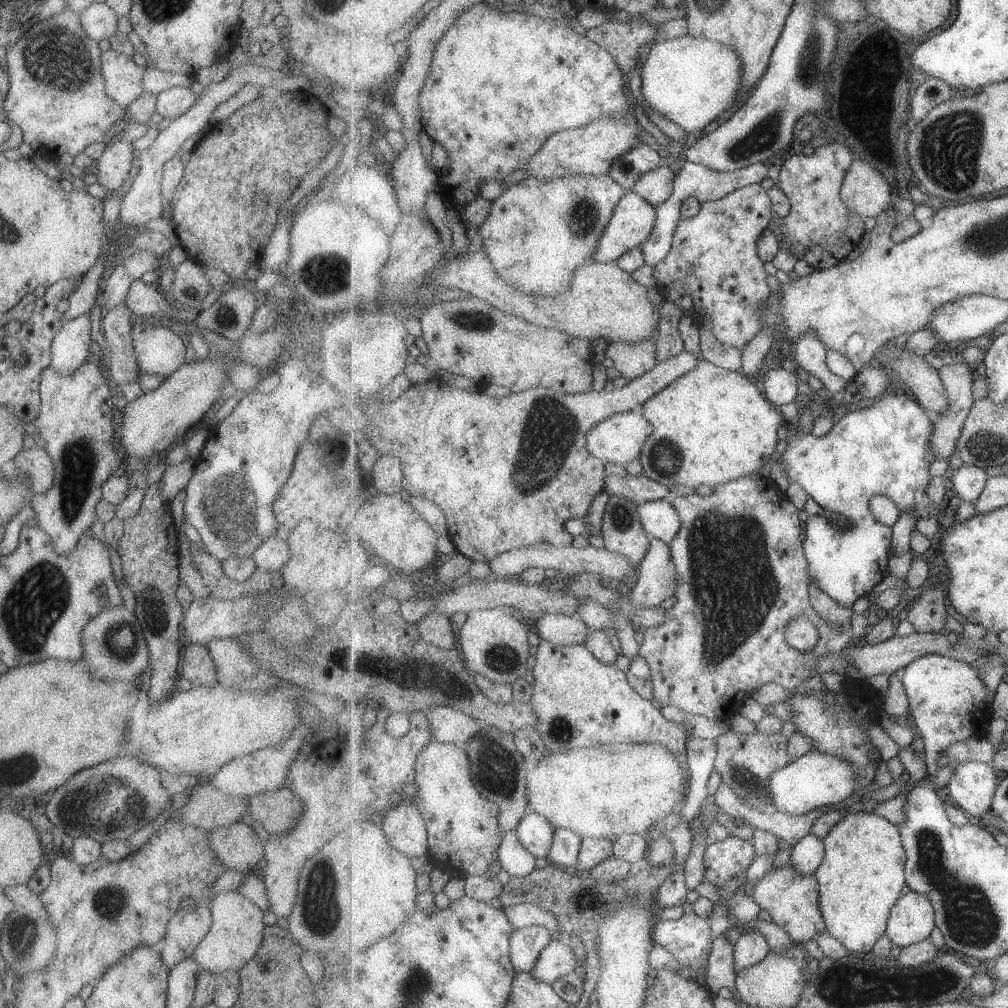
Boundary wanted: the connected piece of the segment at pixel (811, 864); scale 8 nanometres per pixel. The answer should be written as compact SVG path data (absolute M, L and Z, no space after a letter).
M809 833L800 839L790 853L789 864L799 874L816 874L825 860L825 842Z

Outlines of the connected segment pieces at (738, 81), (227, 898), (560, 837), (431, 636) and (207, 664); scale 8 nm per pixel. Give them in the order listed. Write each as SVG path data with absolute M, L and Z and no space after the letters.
M685 34L654 42L647 57L640 72L643 97L688 133L701 132L714 120L722 121L742 90L743 64L735 48L727 44Z
M237 890L221 892L208 903L210 910L211 926L207 934L199 941L199 944L191 954L191 960L197 962L199 969L215 974L223 982L224 973L229 970L238 971L245 966L253 954L257 952L263 936L263 911L259 910L253 902L241 896Z
M557 828L547 863L559 866L577 866L583 838L567 828Z
M437 610L421 618L417 622L417 628L425 641L445 650L455 649L455 644L459 641L459 638L455 637L451 618Z
M188 644L183 652L183 663L181 664L181 677L195 686L209 688L216 680L216 666L204 646L199 644Z

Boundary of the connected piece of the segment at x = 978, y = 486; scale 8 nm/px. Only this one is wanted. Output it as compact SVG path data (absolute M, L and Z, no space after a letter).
M965 465L950 472L951 493L965 502L975 504L986 488L989 475L986 470L975 465Z

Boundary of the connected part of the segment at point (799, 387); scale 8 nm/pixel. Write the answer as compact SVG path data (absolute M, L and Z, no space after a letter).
M771 364L763 375L763 388L766 398L777 407L795 402L797 394L805 390L803 382L797 378L797 372L787 372Z

